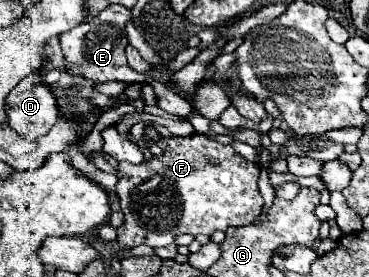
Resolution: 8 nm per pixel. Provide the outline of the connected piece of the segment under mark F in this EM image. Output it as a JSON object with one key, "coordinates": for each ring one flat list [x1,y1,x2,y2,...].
{"coordinates":[[188,136,188,138,164,138,168,150,162,158,152,158,150,162,131,164,120,162,117,166,118,184,116,196,120,200,120,210,124,214,122,226,116,228,118,244,122,248,136,248,140,244,146,246,168,246,180,234,206,234,210,236,216,230,226,230,228,226,244,226,252,224,254,218,262,212,262,196,258,190,258,174,260,166,256,162,248,162,240,156,232,146,218,144,208,136]]}

